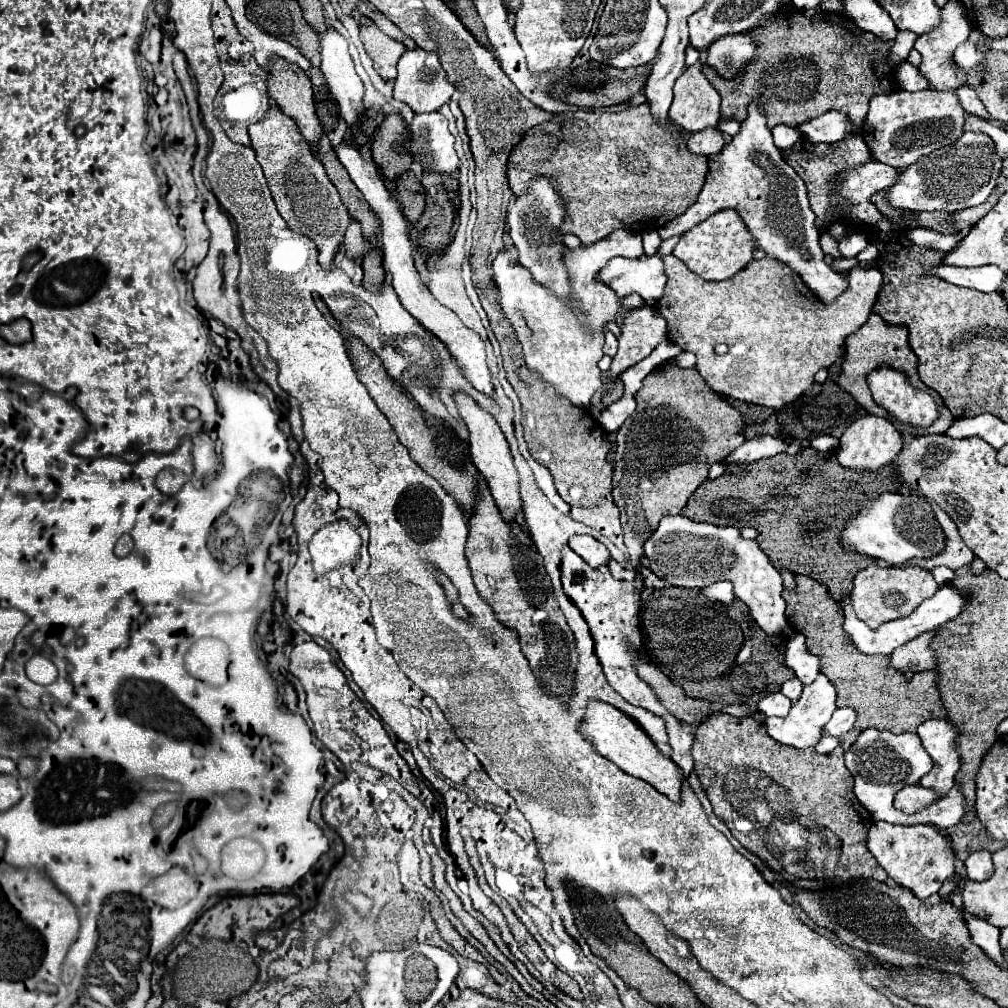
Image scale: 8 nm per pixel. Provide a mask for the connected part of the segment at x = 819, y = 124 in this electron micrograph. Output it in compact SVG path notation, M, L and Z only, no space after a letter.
M831 111L803 123L801 133L812 143L831 144L855 133L855 125L841 111Z

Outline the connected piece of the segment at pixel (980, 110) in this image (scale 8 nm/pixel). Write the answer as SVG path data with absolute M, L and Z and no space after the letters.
M959 87L957 95L959 95L959 101L963 103L963 107L965 107L967 113L973 113L973 115L979 115L983 119L989 119L987 111L985 111L985 107L981 103L981 99L977 97L977 93L971 87Z

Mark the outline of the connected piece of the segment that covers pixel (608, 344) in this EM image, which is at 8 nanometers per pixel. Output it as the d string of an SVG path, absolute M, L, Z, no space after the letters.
M603 329L603 337L605 337L605 345L603 345L603 353L605 355L615 355L617 353L617 337L609 331L609 329Z

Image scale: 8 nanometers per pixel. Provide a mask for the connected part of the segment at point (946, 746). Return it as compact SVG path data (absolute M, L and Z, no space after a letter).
M935 719L919 725L917 735L921 737L925 751L933 759L933 771L929 771L919 783L923 787L931 787L939 795L947 795L949 789L955 785L955 775L961 767L955 747L959 739L959 729L947 719Z

